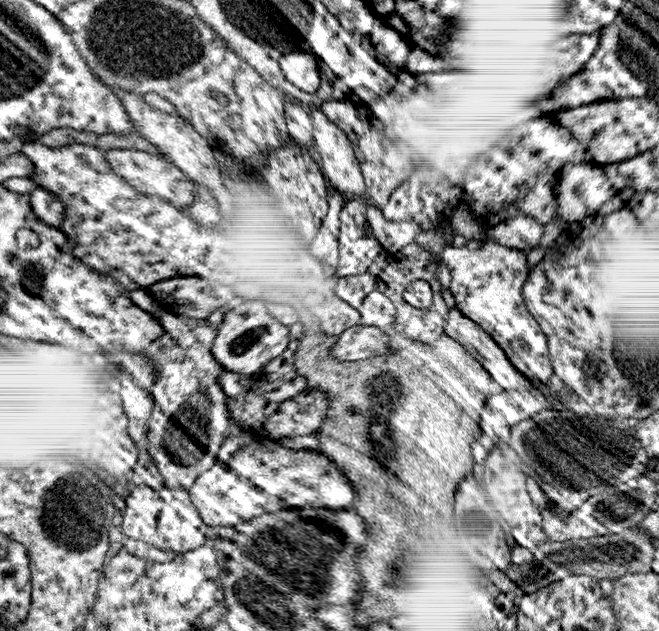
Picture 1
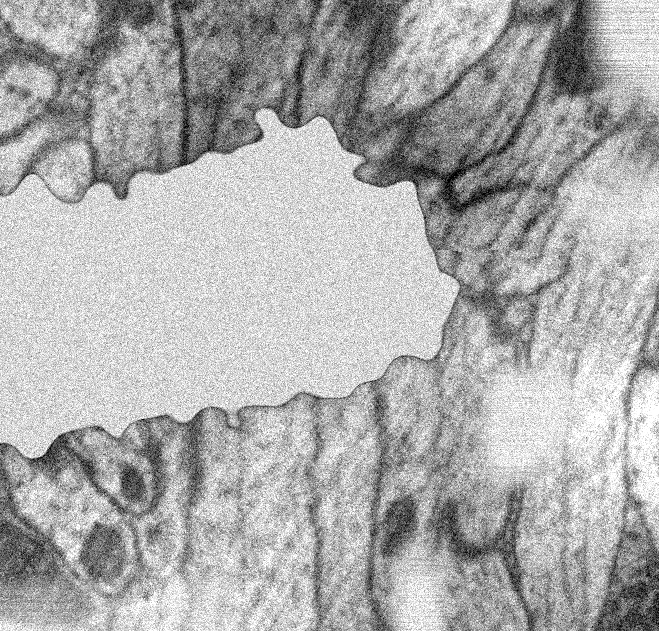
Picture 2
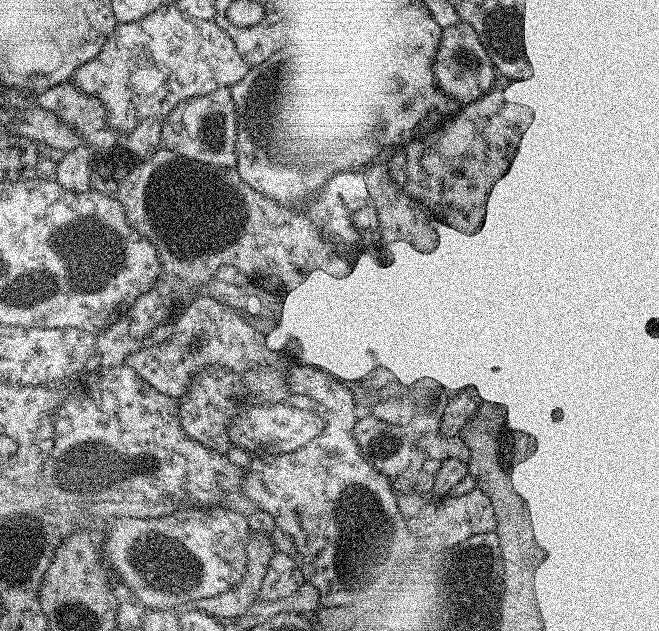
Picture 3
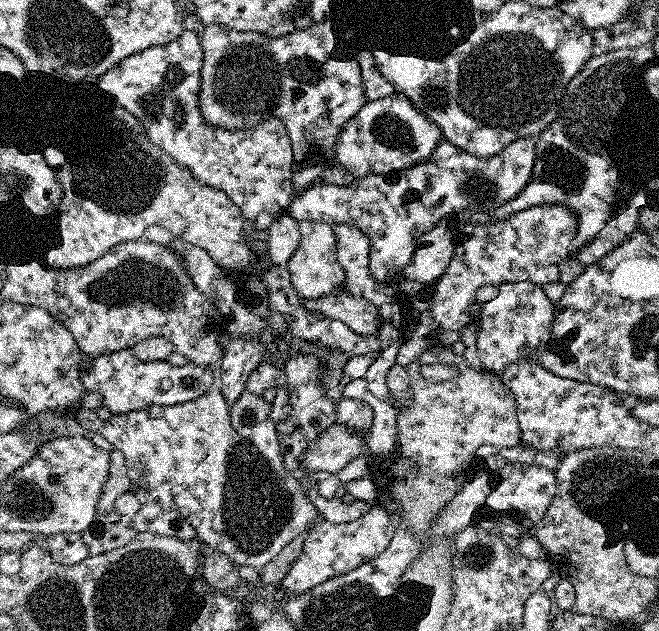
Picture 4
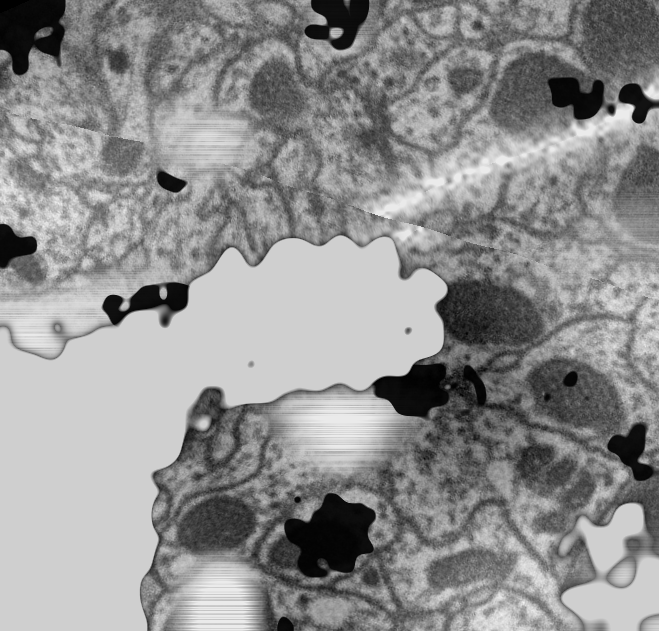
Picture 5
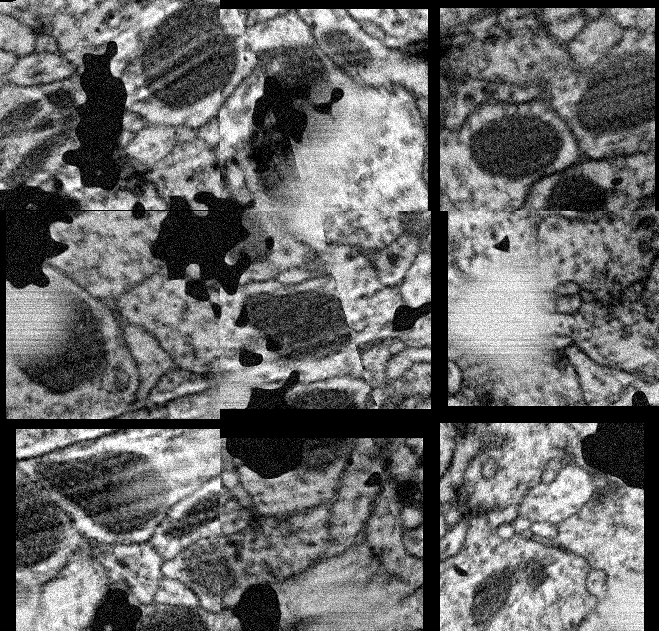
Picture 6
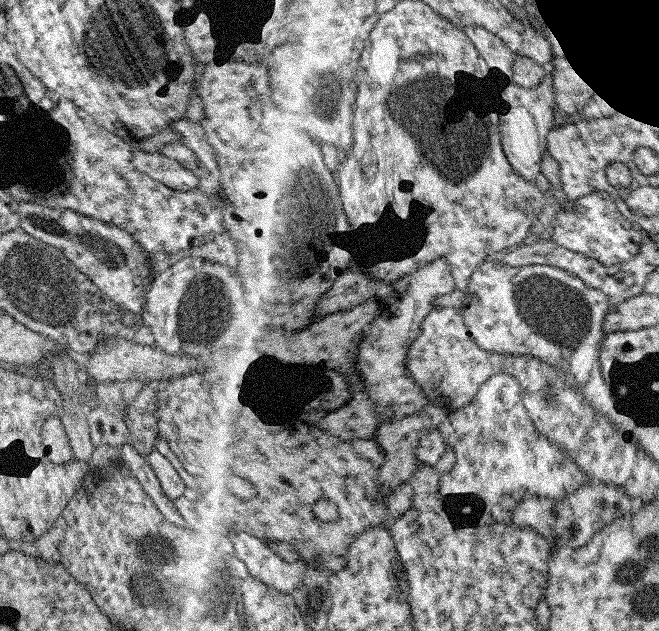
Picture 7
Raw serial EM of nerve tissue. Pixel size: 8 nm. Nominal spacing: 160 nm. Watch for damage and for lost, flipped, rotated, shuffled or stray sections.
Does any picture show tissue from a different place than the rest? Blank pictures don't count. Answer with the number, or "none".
2

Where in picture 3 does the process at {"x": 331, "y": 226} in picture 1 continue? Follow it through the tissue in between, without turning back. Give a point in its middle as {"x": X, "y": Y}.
{"x": 424, "y": 432}

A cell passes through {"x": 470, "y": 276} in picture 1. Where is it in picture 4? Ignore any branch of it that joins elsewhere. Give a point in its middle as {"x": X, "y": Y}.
{"x": 517, "y": 321}

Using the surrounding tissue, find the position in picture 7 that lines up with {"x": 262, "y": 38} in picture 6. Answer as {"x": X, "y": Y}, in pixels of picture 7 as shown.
{"x": 467, "y": 55}

